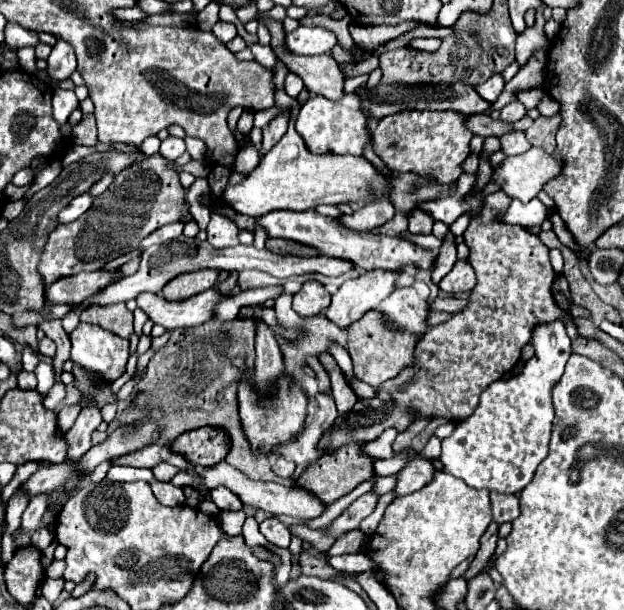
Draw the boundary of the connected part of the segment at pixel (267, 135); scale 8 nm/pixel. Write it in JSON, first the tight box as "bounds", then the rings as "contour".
{"bounds":[262,112,288,154],"contour":[[[288,112],[286,114],[280,114],[278,118],[274,118],[264,130],[262,130],[262,154],[266,154],[284,134],[286,134],[286,128],[288,128]]]}

